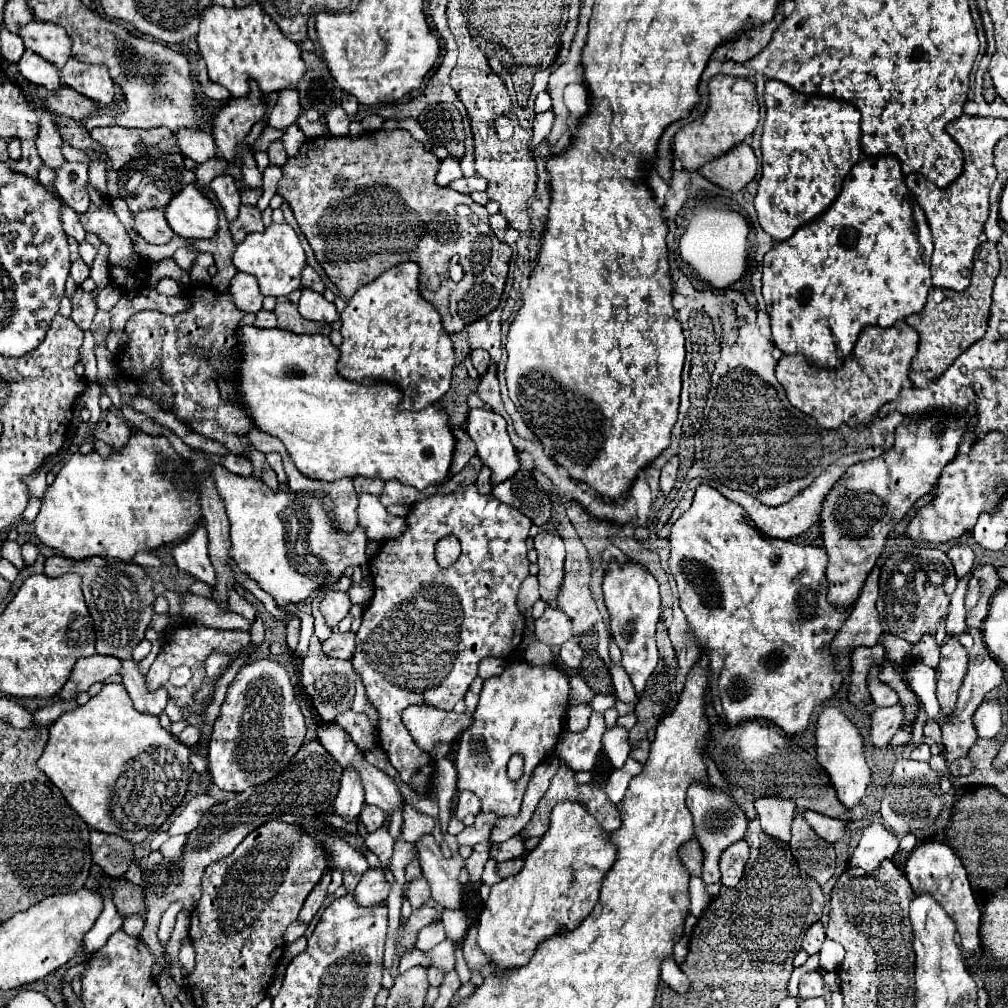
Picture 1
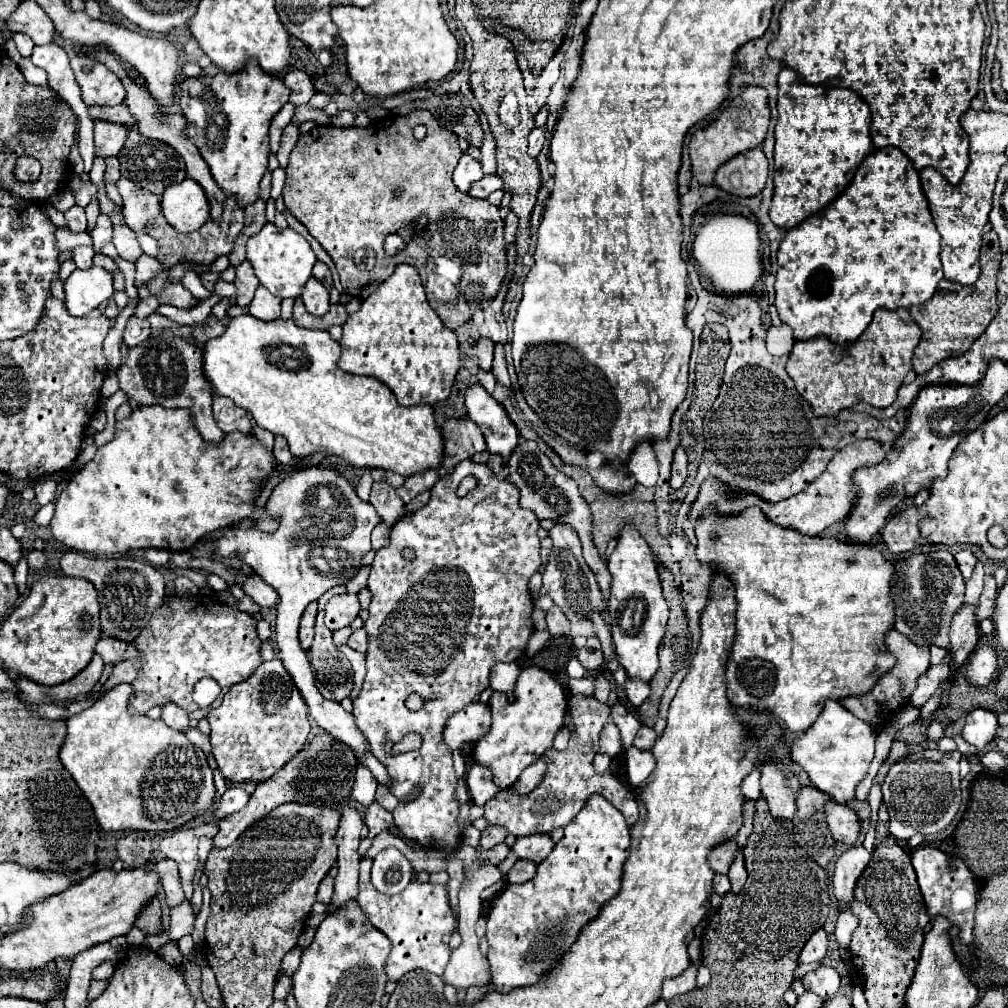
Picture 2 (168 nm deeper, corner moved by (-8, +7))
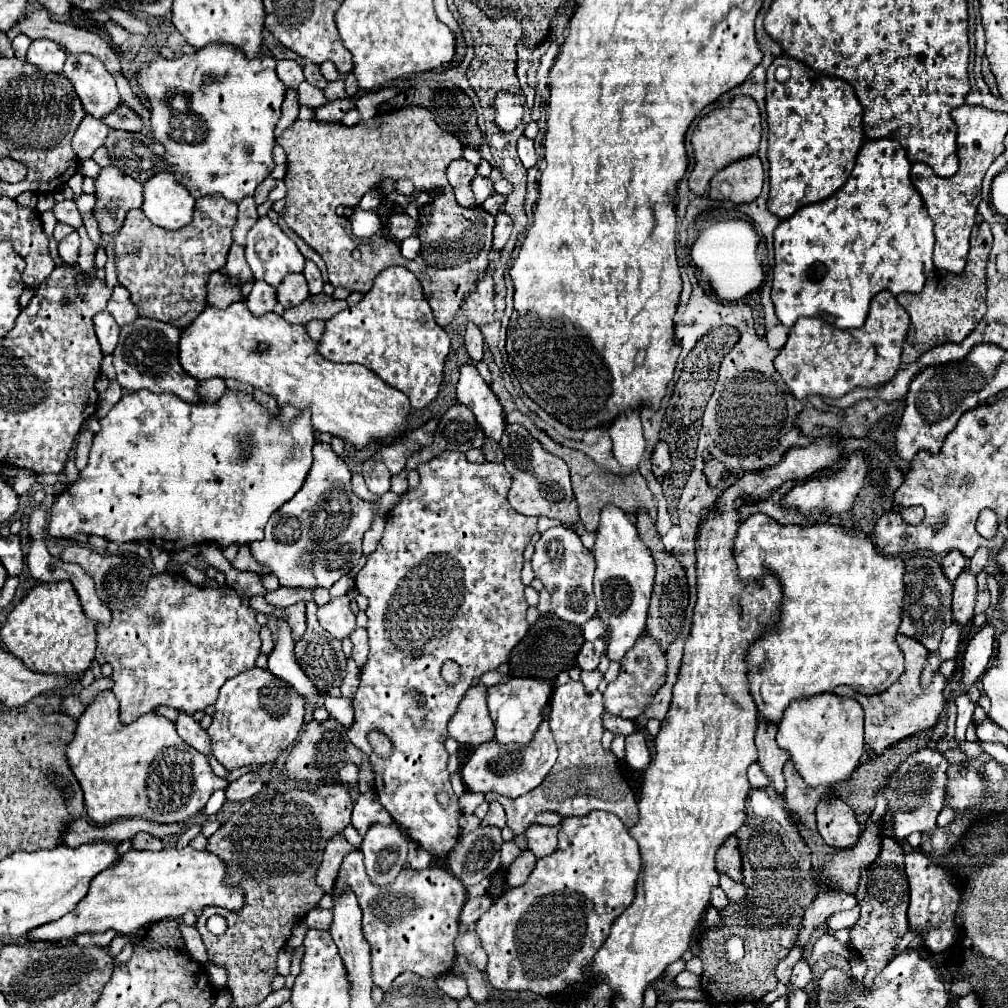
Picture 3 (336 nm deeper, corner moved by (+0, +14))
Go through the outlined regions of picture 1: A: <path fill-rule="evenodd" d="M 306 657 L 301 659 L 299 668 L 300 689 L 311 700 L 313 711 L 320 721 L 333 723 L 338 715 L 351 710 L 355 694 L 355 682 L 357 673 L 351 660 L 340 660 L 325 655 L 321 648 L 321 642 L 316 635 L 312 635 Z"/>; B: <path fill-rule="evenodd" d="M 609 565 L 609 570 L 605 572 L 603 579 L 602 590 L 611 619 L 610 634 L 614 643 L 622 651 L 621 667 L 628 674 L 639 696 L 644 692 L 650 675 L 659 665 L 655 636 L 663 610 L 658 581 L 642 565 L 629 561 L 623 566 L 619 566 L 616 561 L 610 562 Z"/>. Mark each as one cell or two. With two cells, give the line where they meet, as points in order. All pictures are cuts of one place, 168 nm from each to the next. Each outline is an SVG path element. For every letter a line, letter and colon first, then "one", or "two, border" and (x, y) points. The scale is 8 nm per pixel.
A: one
B: one

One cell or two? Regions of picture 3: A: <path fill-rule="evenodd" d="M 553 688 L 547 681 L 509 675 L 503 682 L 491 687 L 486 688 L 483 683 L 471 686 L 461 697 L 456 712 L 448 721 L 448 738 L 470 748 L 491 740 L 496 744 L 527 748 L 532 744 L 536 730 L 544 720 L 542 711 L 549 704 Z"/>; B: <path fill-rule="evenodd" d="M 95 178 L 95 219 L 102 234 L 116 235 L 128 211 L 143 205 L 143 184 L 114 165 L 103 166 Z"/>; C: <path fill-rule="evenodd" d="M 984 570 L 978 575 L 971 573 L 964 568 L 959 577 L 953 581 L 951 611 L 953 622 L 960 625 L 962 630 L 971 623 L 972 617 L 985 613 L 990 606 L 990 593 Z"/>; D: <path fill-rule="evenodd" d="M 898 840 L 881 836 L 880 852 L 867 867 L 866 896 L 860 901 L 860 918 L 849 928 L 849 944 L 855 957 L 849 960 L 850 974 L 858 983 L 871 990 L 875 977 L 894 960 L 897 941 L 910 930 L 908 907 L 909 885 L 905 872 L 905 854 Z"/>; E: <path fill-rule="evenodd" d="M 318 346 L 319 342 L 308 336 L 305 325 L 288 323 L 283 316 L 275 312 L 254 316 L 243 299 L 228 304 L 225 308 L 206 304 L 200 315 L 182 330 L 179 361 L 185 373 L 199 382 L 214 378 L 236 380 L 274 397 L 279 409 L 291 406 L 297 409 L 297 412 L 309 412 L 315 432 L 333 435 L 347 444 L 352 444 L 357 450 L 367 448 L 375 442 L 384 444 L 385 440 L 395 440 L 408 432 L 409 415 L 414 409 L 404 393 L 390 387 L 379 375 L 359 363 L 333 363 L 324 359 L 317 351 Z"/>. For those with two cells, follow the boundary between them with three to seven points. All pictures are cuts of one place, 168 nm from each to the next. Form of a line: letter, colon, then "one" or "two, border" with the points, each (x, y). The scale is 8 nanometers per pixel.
A: two, border (487, 688), (486, 705), (494, 726), (493, 739)
B: one
C: two, border (975, 576), (977, 588), (973, 607), (975, 614)
D: two, border (856, 955), (866, 965), (866, 972), (862, 977), (862, 982)
E: one

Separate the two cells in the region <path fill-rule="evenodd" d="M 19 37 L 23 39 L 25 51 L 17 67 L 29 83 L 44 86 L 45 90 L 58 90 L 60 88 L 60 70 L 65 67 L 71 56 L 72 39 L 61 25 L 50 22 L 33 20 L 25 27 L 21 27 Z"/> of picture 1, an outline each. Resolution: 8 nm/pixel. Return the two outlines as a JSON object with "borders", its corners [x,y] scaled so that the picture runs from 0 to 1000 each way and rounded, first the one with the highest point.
{"borders":[[[[33,20],[21,27],[19,37],[25,48],[34,51],[61,69],[70,56],[71,39],[61,25]]],[[[25,48],[17,66],[29,82],[44,85],[45,89],[60,87],[60,69],[30,49]]]]}

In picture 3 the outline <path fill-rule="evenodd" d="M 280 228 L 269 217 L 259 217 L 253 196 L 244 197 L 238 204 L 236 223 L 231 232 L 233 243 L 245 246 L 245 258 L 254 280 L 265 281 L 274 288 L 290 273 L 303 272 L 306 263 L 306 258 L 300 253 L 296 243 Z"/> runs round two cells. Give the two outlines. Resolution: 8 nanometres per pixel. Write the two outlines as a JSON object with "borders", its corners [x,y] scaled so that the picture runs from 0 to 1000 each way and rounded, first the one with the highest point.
{"borders":[[[[251,194],[242,195],[236,202],[234,221],[229,230],[231,241],[244,244],[246,229],[256,217],[255,201],[253,201]]],[[[257,215],[246,229],[243,244],[243,256],[252,278],[263,279],[272,286],[276,285],[288,271],[301,270],[304,261],[304,256],[298,251],[294,241],[278,226],[278,223],[270,220],[267,215]]]]}

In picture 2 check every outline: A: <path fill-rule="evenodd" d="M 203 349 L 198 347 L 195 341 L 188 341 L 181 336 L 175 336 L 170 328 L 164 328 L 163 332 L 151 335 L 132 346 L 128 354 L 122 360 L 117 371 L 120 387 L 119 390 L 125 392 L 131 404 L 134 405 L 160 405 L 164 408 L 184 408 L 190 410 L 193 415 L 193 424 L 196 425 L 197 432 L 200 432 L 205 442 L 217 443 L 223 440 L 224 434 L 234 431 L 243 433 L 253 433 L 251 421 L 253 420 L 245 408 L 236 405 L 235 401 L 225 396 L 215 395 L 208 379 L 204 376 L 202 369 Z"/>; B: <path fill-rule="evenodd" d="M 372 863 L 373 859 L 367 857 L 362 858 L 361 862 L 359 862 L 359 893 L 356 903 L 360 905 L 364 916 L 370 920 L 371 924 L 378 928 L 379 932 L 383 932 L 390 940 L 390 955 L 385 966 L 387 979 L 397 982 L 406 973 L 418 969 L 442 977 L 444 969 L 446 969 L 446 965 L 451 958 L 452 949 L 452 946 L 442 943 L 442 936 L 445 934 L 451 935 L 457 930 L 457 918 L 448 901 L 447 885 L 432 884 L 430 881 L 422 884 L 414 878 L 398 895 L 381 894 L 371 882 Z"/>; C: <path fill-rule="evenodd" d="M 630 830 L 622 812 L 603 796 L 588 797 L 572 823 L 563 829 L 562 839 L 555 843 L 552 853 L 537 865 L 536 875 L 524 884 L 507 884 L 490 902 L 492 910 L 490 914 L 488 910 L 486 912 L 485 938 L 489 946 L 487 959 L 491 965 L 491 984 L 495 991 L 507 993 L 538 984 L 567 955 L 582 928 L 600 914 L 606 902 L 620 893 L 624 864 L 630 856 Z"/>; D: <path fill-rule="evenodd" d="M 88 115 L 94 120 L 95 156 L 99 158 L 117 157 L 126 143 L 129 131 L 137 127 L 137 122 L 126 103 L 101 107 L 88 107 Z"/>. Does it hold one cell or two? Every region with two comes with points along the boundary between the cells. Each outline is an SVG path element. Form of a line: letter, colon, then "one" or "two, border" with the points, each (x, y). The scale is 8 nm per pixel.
A: two, border (214, 394), (212, 398), (212, 417), (224, 433)
B: one
C: one
D: two, border (94, 121), (96, 119), (103, 119), (113, 123), (120, 123), (129, 130)

